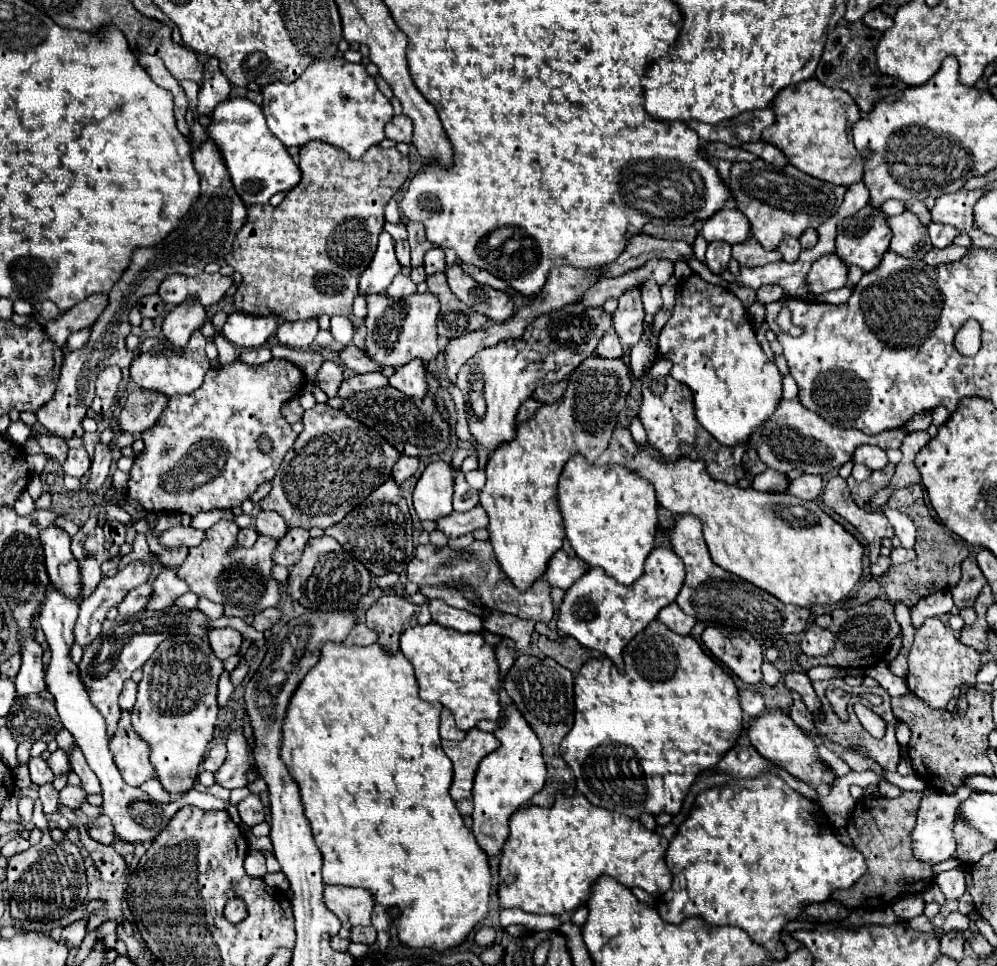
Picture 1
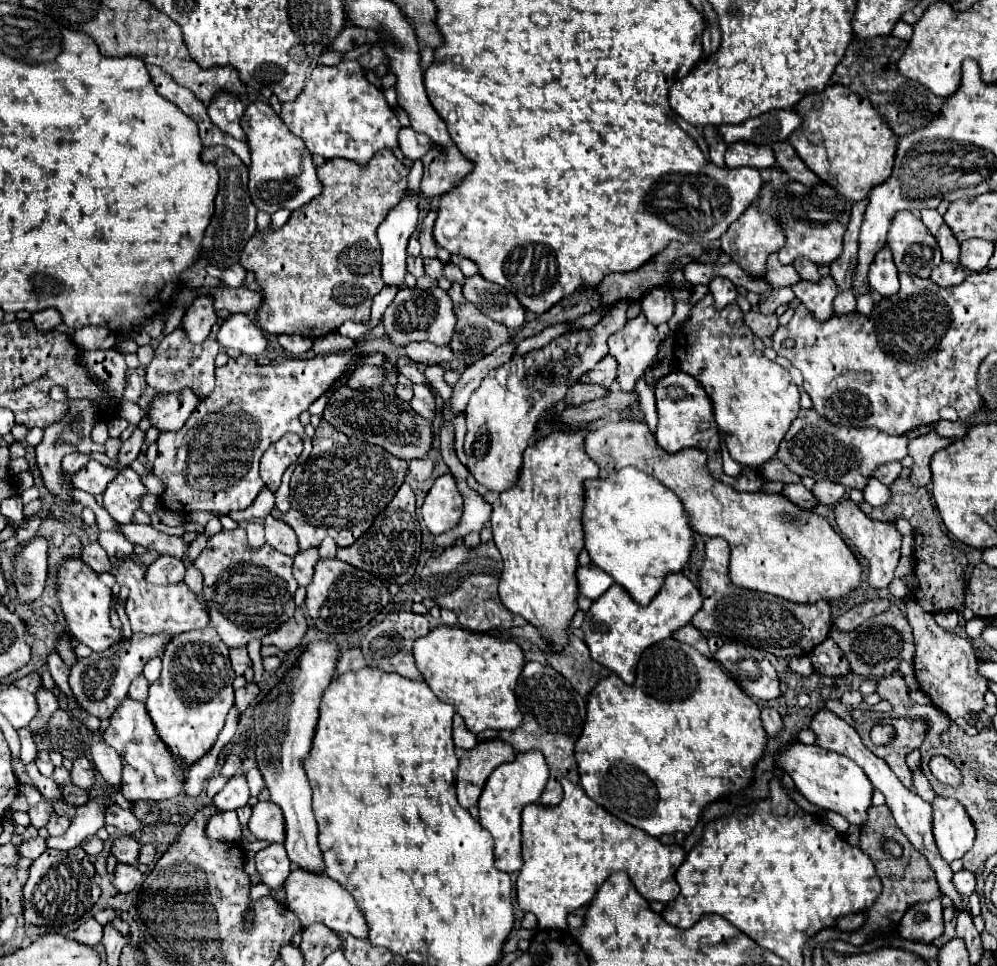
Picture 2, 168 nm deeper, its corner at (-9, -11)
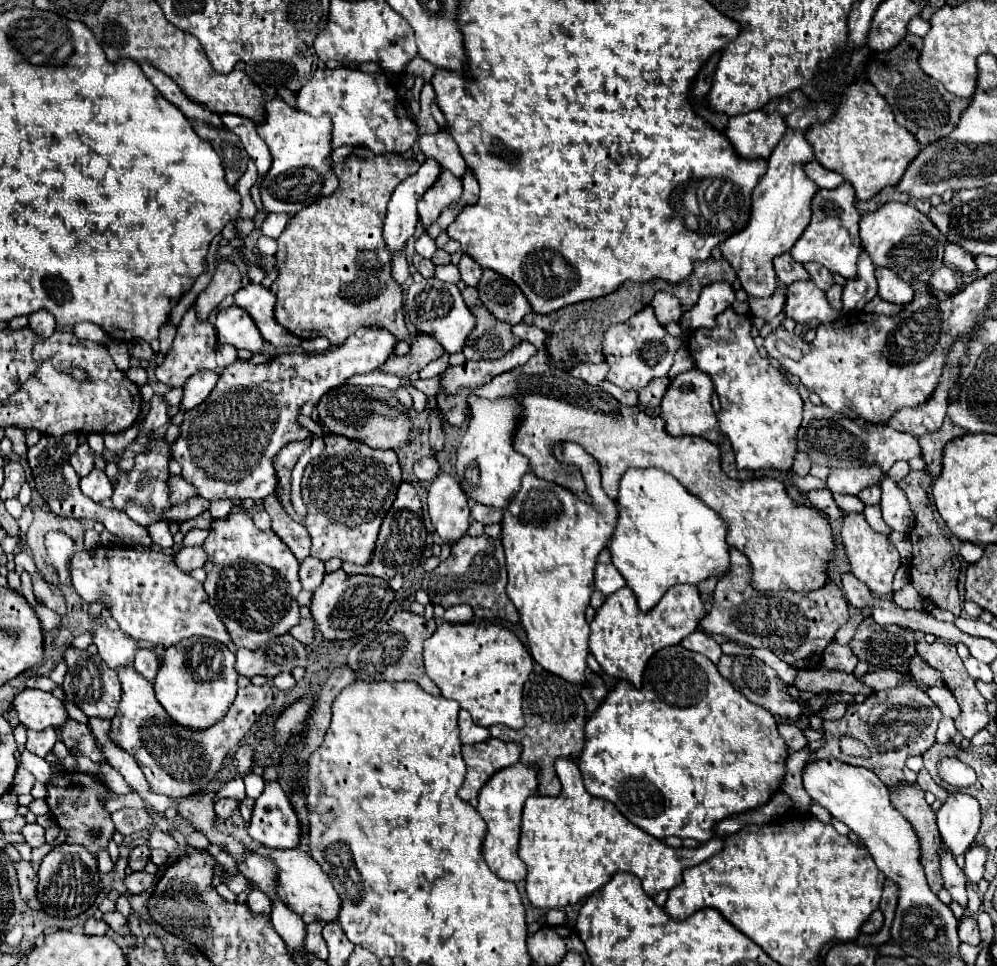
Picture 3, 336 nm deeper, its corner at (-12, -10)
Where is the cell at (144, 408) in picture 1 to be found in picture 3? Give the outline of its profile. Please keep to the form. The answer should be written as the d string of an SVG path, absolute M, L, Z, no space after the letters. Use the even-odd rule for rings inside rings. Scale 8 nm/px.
M198 370L184 386L184 400L180 404L180 408L184 410L190 410L198 404L202 404L208 394L214 390L218 382L218 374L216 372L210 372L210 370Z

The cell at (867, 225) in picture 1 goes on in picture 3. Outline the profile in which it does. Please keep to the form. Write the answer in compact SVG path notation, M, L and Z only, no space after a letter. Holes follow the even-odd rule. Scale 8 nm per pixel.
M876 268L878 296L890 304L908 304L914 298L914 290L898 274L888 268Z

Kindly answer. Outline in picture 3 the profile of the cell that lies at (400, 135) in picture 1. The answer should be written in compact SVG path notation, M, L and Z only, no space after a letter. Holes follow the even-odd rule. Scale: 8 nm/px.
M446 132L424 134L420 138L420 150L424 152L424 156L436 158L442 164L442 168L450 170L454 176L464 176L464 172L468 170L462 154L458 154L454 138Z

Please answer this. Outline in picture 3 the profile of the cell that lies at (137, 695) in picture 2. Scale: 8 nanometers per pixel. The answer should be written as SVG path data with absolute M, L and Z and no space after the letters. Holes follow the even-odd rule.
M140 648L136 652L136 660L134 660L134 668L146 678L146 680L154 680L156 672L158 672L158 656L154 650L148 648Z

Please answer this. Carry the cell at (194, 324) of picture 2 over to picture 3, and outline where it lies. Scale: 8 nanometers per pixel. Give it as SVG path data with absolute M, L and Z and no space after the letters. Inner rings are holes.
M220 258L216 272L204 292L200 292L196 300L196 312L200 320L208 320L208 314L230 294L236 294L242 286L242 276L238 266L232 260Z

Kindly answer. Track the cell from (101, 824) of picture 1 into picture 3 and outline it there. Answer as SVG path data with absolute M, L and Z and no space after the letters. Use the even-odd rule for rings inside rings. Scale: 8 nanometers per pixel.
M136 846L130 854L130 868L132 870L144 870L146 862L150 860L150 848L148 846Z

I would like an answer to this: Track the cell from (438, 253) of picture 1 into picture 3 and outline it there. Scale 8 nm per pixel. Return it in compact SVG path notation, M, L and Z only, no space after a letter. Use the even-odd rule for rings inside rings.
M464 254L458 266L460 266L460 274L462 274L462 280L466 282L466 286L476 286L478 280L480 280L480 276L482 276L480 264L472 256Z

